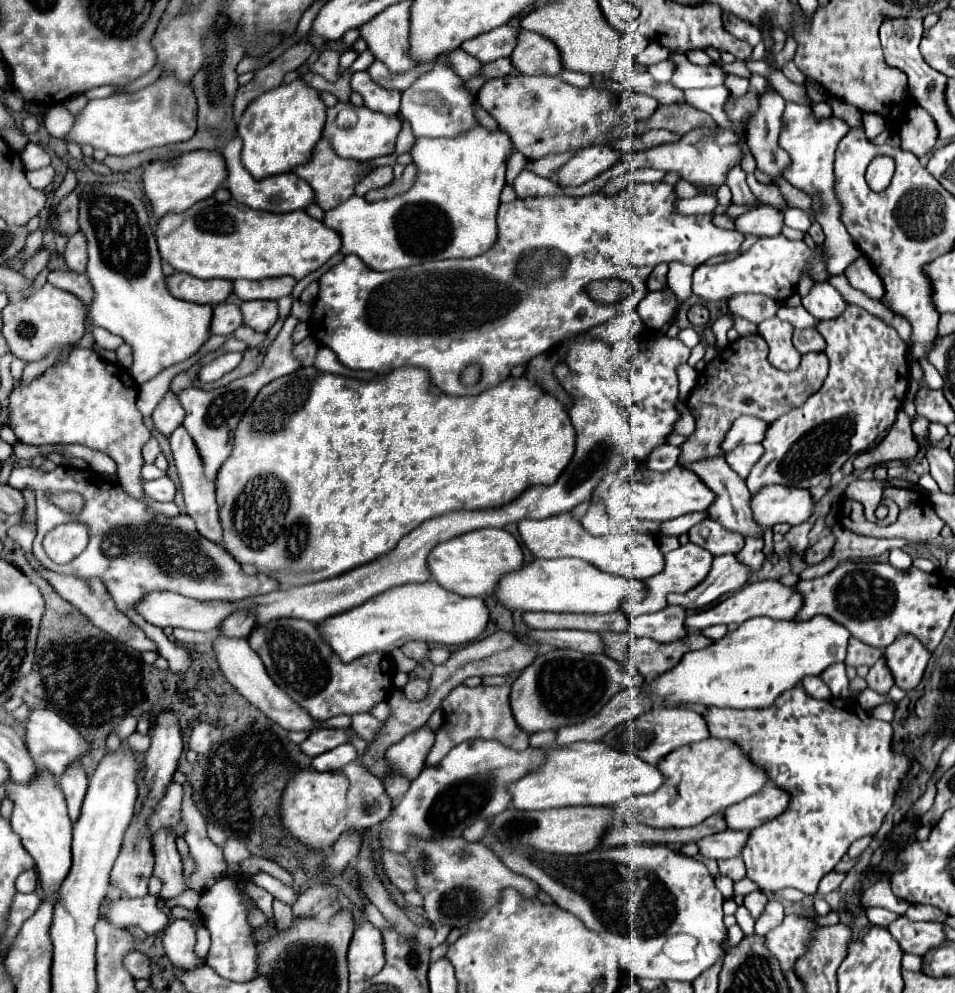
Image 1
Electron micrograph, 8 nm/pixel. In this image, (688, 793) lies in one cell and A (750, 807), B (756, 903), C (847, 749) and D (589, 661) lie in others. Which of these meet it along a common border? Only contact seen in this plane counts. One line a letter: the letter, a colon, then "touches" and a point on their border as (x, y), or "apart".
A: touches (745, 798)
B: apart
C: touches (745, 754)
D: apart

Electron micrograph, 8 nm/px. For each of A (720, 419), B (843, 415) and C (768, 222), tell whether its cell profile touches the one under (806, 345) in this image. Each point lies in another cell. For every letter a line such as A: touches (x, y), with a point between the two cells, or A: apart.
A: touches (812, 351)
B: touches (823, 337)
C: apart

